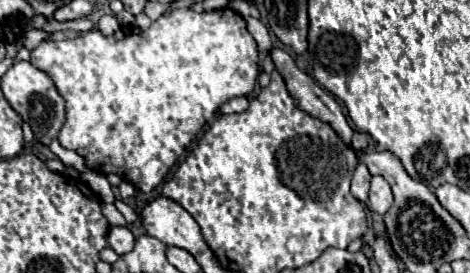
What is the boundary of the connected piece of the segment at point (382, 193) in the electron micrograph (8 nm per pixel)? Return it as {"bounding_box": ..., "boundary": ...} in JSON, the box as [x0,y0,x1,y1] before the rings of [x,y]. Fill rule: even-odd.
{"bounding_box":[370,177,394,215],"boundary":[[[372,177],[370,209],[384,215],[392,205],[394,205],[394,195],[392,195],[392,189],[390,189],[388,181],[384,181],[384,177]]]}

